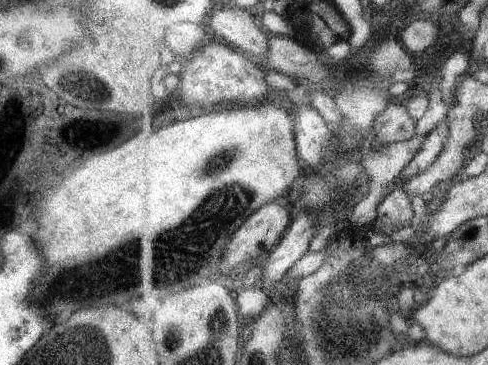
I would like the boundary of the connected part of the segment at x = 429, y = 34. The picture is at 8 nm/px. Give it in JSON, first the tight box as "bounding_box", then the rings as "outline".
{"bounding_box":[400,19,440,55],"outline":[[[432,19],[414,20],[406,26],[400,41],[412,55],[422,53],[438,41],[440,37],[438,26],[438,23]]]}

